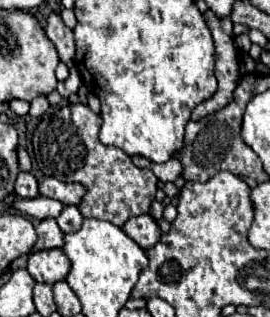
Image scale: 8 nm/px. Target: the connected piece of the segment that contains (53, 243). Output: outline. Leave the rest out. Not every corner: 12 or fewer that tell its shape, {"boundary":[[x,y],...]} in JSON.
{"boundary":[[56,219],[36,225],[34,251],[64,245],[64,233]]}

